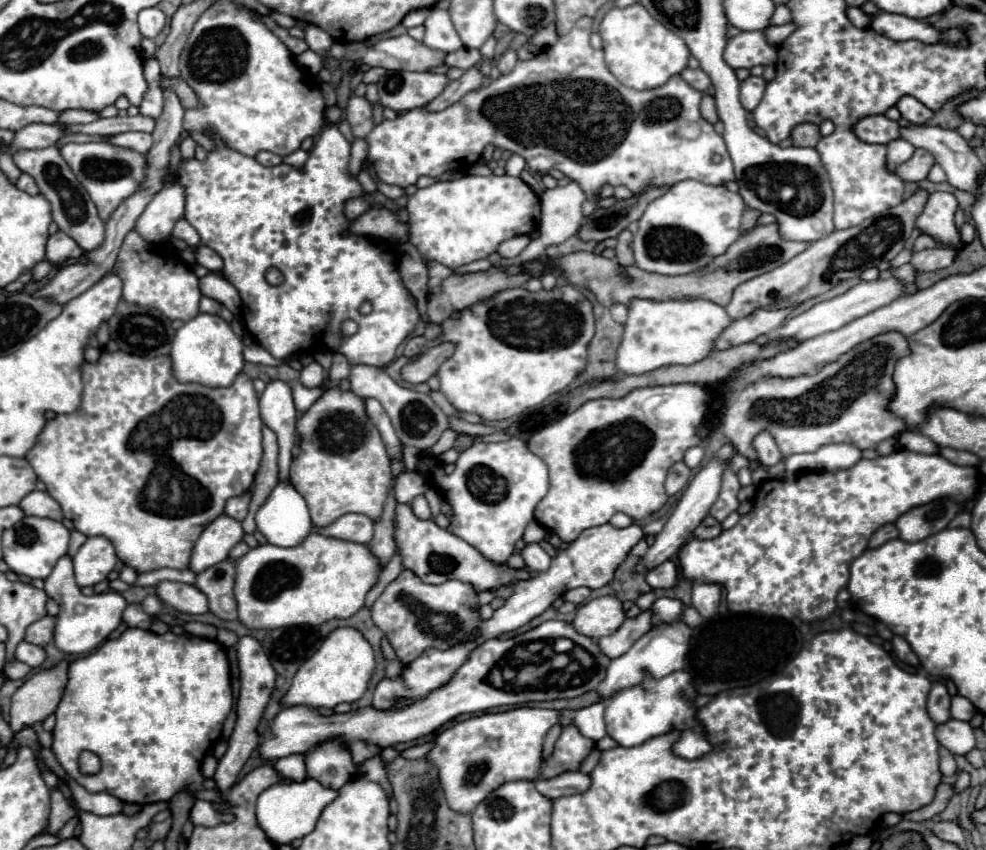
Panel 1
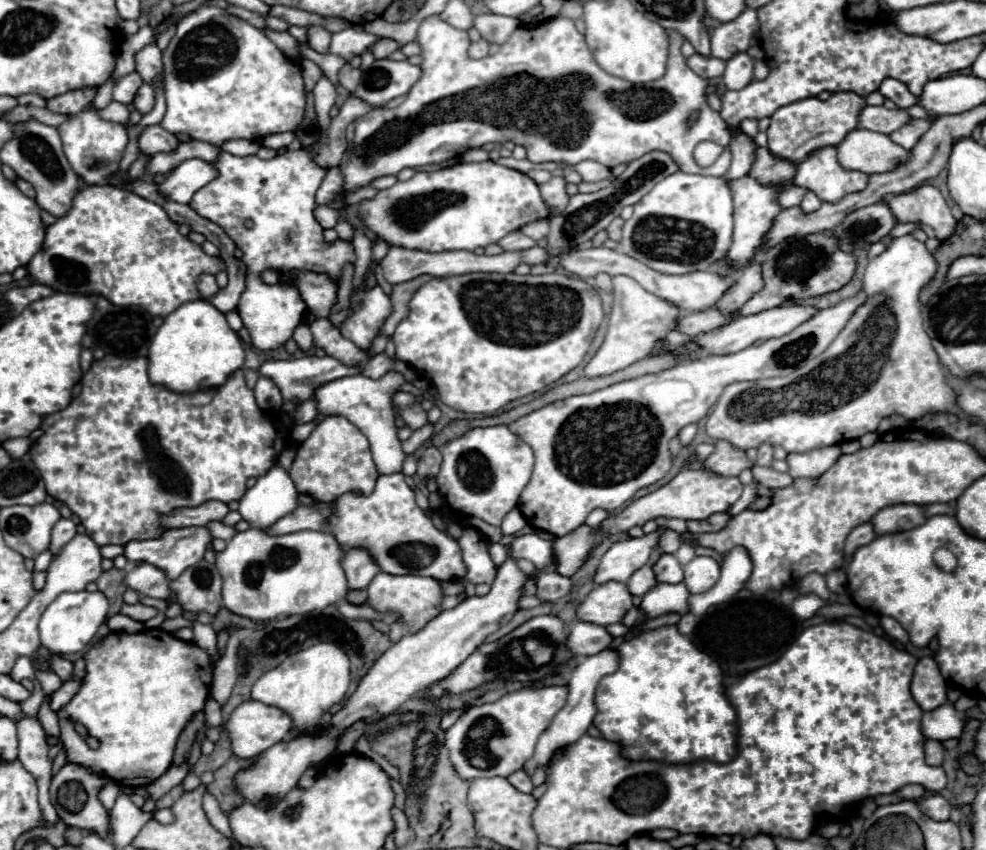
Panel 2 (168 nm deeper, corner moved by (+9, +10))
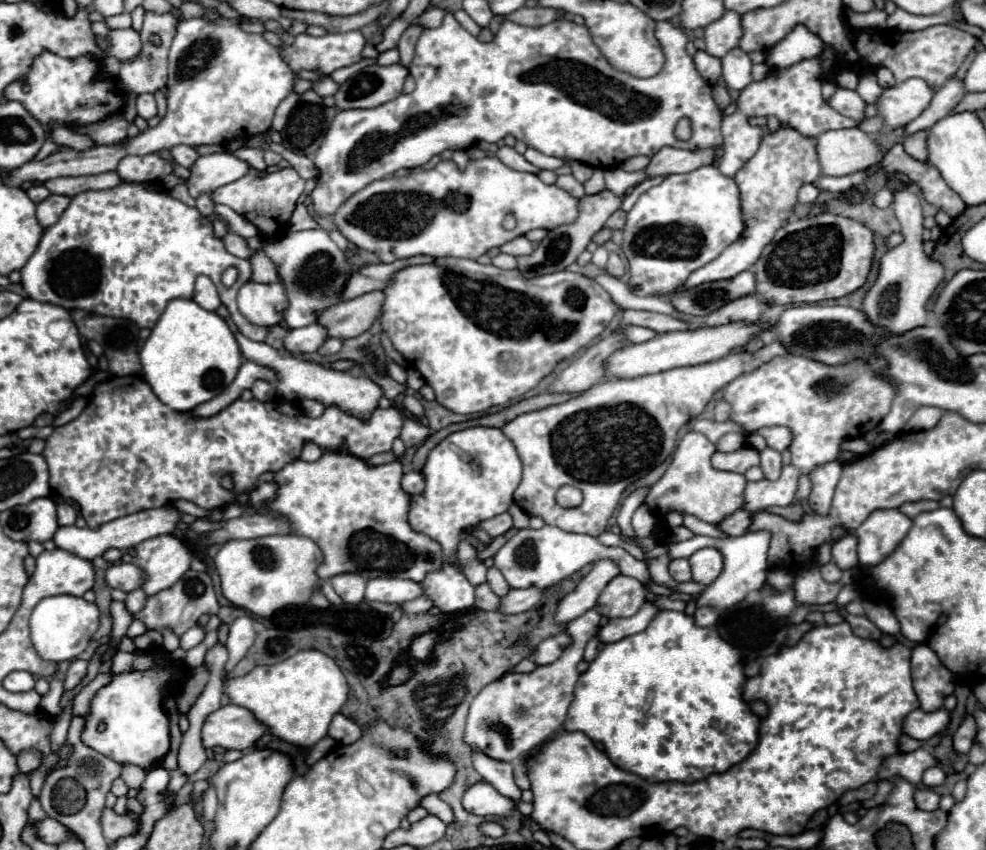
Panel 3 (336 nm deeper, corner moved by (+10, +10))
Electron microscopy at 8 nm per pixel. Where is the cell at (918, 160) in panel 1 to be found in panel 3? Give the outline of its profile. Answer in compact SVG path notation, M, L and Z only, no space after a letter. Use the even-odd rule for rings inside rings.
M859 128L827 130L815 138L823 176L847 176L881 160L875 140Z

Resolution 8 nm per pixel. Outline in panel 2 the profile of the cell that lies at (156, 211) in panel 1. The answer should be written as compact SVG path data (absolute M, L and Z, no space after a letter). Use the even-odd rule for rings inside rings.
M192 158L178 166L178 170L170 172L164 182L158 184L158 192L166 192L170 200L178 200L180 204L188 204L192 194L200 190L204 184L208 184L212 178L216 178L216 168L212 164Z

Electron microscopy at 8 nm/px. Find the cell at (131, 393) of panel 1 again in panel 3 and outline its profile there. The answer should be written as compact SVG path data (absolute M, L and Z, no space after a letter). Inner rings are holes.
M115 376L95 386L91 402L75 420L53 430L47 438L43 456L49 464L51 488L63 498L73 498L81 506L81 514L89 528L99 528L109 520L147 508L169 506L175 500L191 500L205 510L225 506L235 498L235 494L221 486L223 474L233 474L235 492L249 490L261 474L277 472L285 464L297 460L307 442L315 442L321 450L345 448L353 456L367 460L373 454L389 452L393 440L401 434L401 426L403 416L395 406L387 410L375 408L365 420L337 406L327 406L319 418L311 418L291 402L276 399L259 402L255 398L249 402L239 398L211 418L193 418L189 412L175 412L161 404L141 376ZM213 460L227 460L227 468L215 470Z

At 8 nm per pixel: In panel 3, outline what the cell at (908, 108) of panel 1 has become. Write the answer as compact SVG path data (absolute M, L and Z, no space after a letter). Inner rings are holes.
M877 68L875 76L877 76L877 82L879 82L881 88L889 88L889 86L895 86L897 84L895 78L893 78L893 74L889 72L889 68Z

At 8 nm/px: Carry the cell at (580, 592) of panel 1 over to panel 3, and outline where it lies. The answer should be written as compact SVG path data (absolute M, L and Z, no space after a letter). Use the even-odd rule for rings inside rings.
M511 588L503 598L501 598L501 604L499 604L499 610L501 614L521 614L521 612L527 612L531 610L539 598L541 598L541 590L537 588L525 588L525 590L515 590Z

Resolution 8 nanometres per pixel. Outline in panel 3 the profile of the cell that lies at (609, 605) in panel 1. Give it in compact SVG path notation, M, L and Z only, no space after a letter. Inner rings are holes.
M615 576L601 592L595 610L605 618L633 616L647 602L647 588L629 576ZM633 592L633 596L629 596Z

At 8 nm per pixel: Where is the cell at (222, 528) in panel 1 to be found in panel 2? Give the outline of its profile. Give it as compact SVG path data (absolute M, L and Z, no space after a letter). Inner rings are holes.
M198 526L198 528L174 528L170 532L164 532L158 540L144 540L144 542L128 542L124 546L124 556L138 562L138 560L144 560L144 562L150 562L158 568L162 568L170 580L178 578L186 568L194 566L196 562L200 562L204 558L204 552L206 548L212 544L212 534L206 526Z

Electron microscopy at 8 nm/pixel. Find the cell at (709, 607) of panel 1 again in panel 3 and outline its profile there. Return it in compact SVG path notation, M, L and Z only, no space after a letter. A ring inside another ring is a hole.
M711 546L695 552L689 562L693 570L693 580L701 584L711 584L723 570L723 556L717 548Z

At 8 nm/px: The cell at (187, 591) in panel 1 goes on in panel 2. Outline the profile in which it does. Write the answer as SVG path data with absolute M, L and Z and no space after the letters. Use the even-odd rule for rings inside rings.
M142 564L142 566L130 566L128 574L124 578L124 582L144 594L144 596L152 596L152 598L162 598L162 600L170 600L170 586L168 586L168 576L166 572L162 572L158 566L154 564Z

